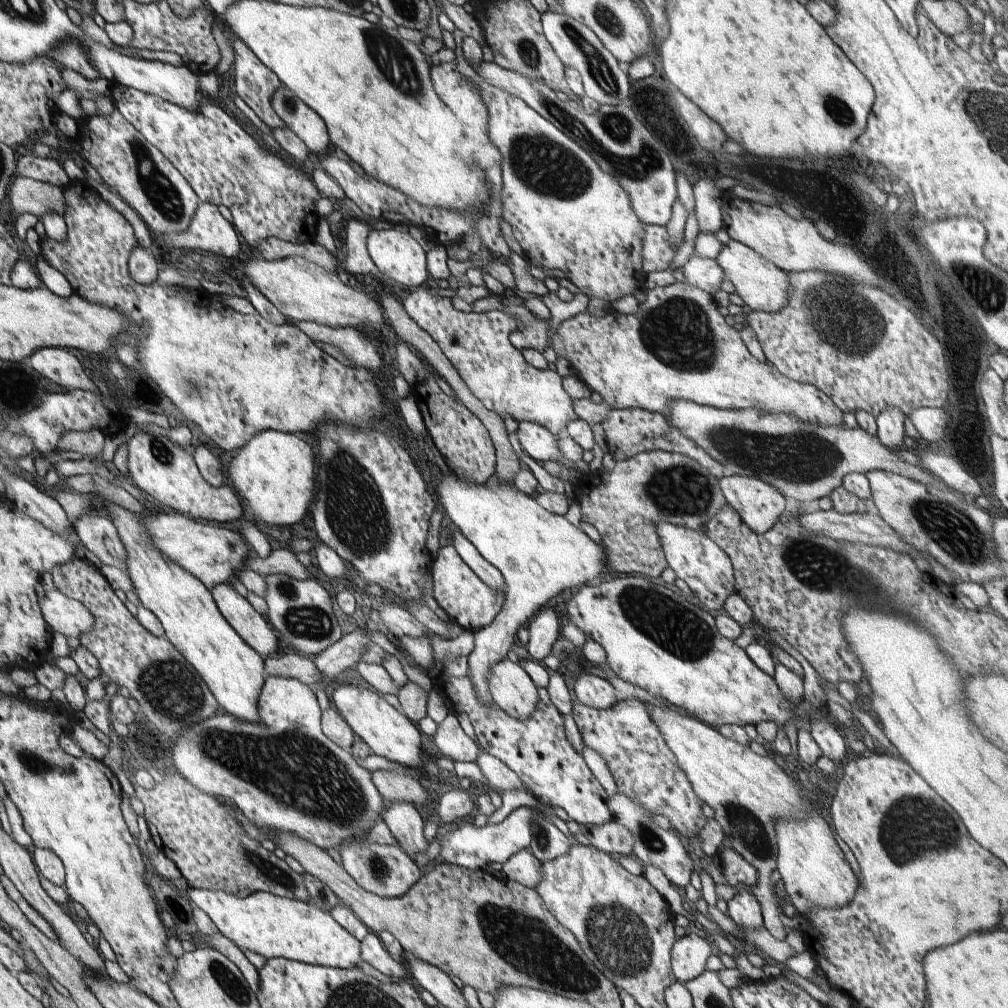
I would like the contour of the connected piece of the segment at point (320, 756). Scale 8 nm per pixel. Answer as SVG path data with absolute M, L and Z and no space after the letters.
M269 676L265 681L264 688L257 700L257 709L260 720L258 722L249 723L235 718L233 714L218 712L213 717L207 718L205 721L194 723L180 731L174 738L172 744L172 762L174 762L174 770L180 773L186 780L197 786L203 793L213 796L217 800L232 804L243 812L246 821L250 821L258 828L266 827L272 831L290 833L300 837L304 841L311 842L319 849L328 850L328 848L338 848L340 844L349 839L358 839L358 836L370 832L378 822L382 822L383 813L387 809L387 802L378 792L376 785L373 783L373 774L365 767L360 766L354 759L353 755L334 744L323 732L321 727L321 710L316 700L314 688L296 679L287 679L284 677Z

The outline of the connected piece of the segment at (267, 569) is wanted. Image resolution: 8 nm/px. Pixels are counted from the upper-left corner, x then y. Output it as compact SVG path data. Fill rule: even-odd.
M291 548L272 550L265 558L256 556L248 560L247 568L261 574L263 577L270 575L288 575L296 580L303 581L310 578L308 567L304 566L296 557Z

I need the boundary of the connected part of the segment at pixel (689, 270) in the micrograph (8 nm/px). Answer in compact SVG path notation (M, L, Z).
M695 252L677 274L708 294L716 294L725 279L724 271L716 260L699 257Z

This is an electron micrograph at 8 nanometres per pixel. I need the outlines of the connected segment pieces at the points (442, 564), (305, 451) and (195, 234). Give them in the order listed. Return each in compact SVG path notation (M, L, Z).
M452 544L440 548L431 566L433 577L432 596L445 610L451 621L458 623L464 630L479 630L488 626L505 600L502 593L494 592L485 585L474 571L463 562L462 557Z
M274 429L258 433L253 440L244 445L230 463L230 480L234 483L234 490L241 498L244 517L251 518L263 524L296 524L300 522L308 508L315 492L315 464L316 455L308 442L298 438L295 433L275 431Z
M202 203L194 212L189 229L184 233L160 236L163 250L170 247L200 248L212 254L220 254L228 258L236 258L240 248L240 238L234 226L220 214L220 210L212 203Z

